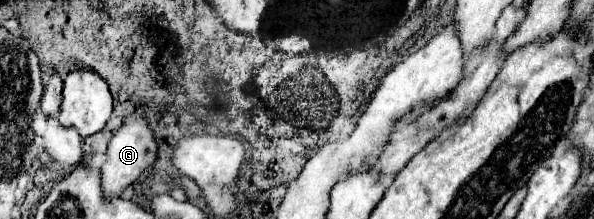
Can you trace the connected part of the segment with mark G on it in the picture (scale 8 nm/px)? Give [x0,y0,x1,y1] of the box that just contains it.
[102,116,158,198]

